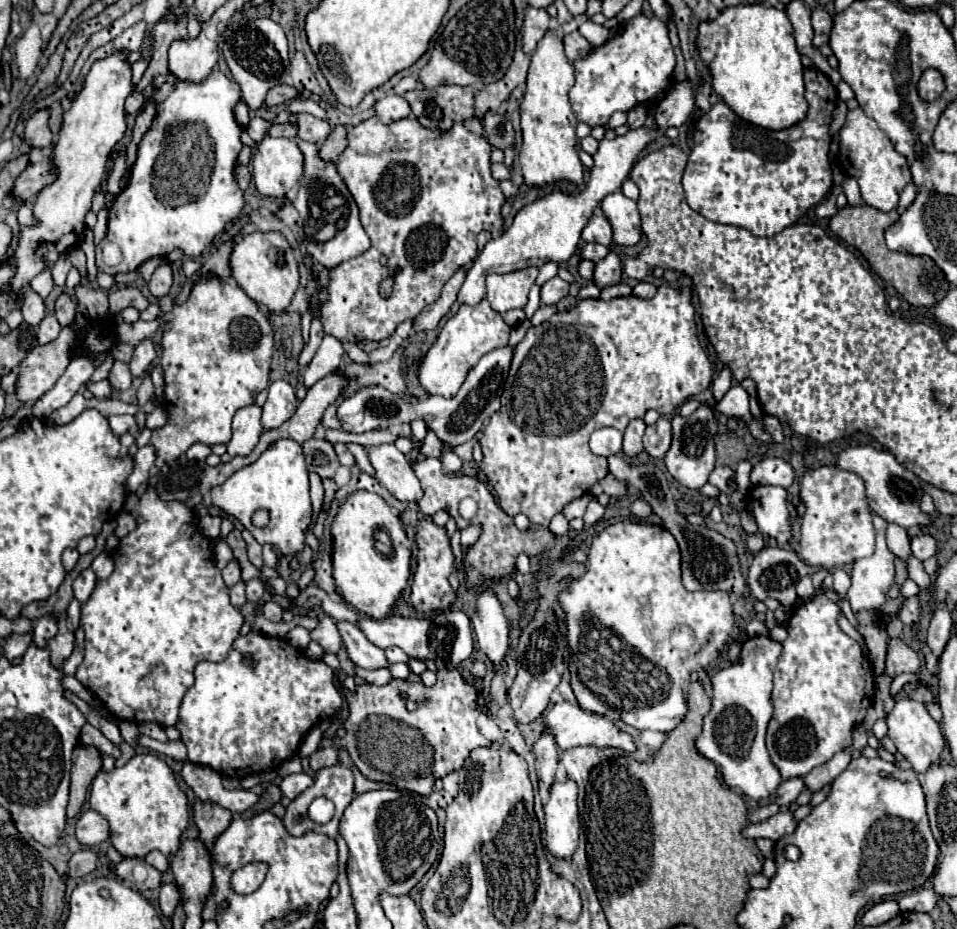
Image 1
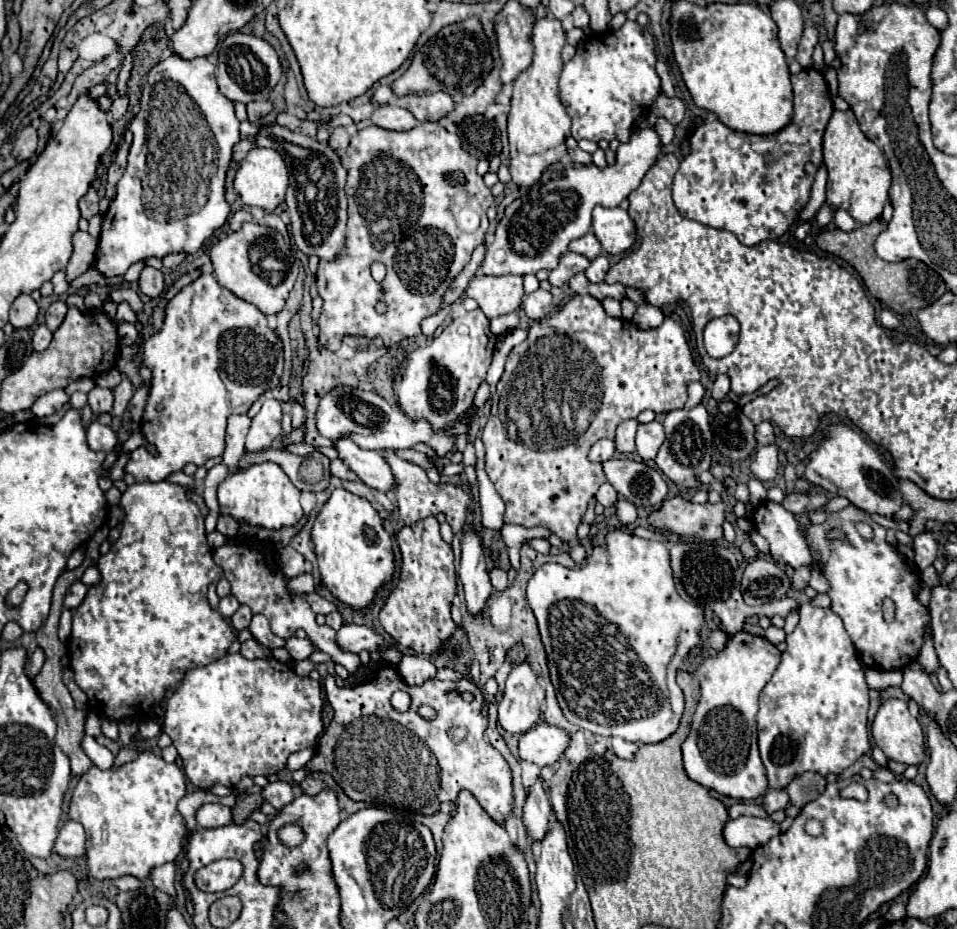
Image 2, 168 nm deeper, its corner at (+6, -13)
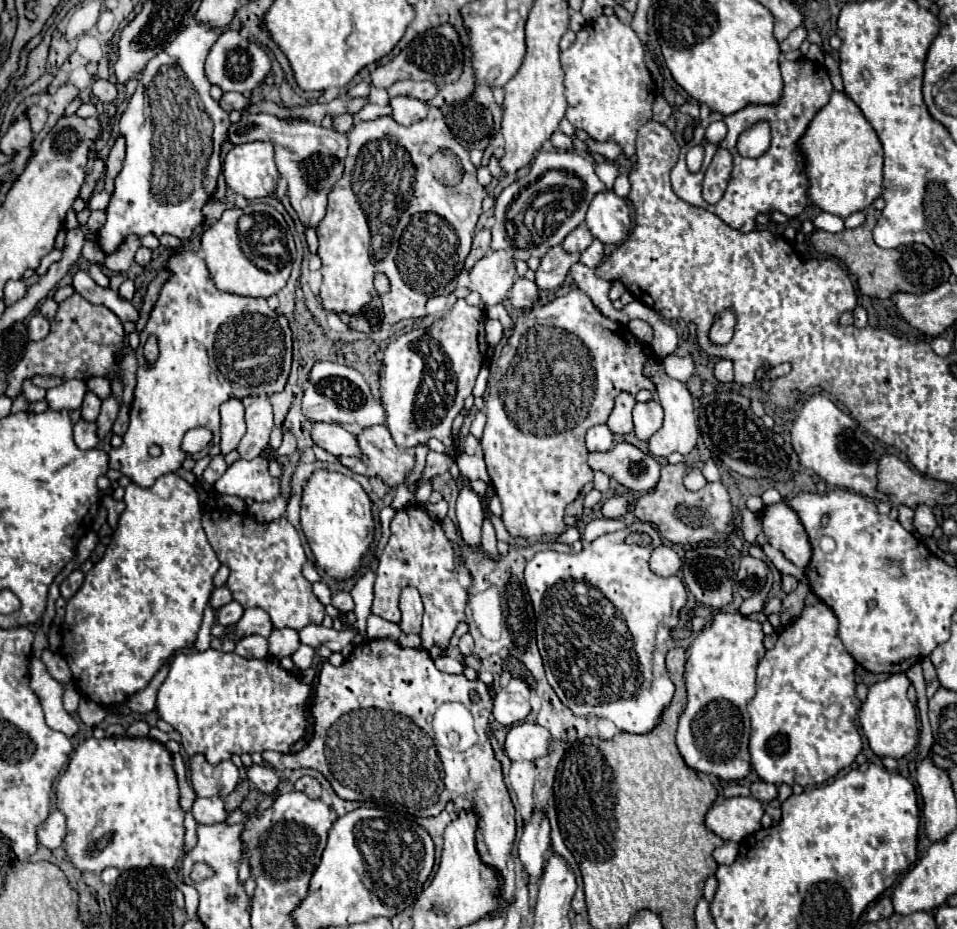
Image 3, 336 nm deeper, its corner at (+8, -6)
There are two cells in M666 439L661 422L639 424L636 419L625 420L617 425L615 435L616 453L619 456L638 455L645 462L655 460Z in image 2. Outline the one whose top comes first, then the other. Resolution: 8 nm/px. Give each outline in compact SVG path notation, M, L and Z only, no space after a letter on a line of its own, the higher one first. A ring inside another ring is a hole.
M636 419L625 420L617 425L615 435L616 453L619 456L633 456L636 453L636 433L639 423Z
M649 422L649 424L639 424L636 433L636 455L645 462L655 460L657 454L666 439L664 426L661 422Z

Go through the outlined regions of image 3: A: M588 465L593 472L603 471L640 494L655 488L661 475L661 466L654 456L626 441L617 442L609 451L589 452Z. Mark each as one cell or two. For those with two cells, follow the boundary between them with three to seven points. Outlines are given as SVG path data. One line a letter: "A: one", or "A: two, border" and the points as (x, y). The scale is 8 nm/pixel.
A: one

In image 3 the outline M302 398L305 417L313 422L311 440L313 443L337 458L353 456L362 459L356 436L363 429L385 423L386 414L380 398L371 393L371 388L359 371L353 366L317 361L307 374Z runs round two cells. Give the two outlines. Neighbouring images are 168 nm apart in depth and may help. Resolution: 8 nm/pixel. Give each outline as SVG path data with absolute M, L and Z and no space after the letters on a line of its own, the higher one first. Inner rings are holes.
M317 361L307 374L302 398L302 410L311 422L337 423L353 435L362 433L363 429L372 425L385 423L386 414L380 398L371 393L371 388L359 371L353 366Z
M313 422L311 440L337 458L353 456L362 459L356 436L337 423Z

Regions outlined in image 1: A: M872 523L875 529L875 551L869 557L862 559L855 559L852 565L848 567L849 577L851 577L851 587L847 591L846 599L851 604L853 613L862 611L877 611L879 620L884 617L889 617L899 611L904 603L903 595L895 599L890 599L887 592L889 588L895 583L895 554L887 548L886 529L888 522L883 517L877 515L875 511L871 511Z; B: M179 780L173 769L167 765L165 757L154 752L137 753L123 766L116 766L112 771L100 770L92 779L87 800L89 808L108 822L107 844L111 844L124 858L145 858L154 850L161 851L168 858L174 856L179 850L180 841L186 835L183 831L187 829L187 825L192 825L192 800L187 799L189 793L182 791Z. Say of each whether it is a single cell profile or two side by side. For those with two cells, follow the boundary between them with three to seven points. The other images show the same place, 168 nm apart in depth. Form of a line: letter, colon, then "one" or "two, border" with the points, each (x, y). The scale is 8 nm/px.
A: one
B: one

